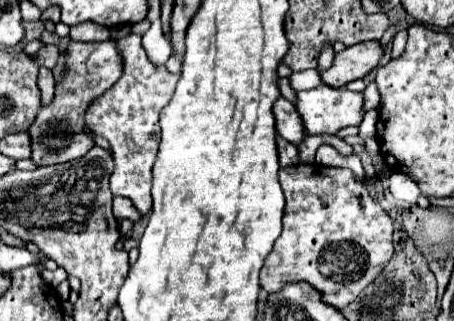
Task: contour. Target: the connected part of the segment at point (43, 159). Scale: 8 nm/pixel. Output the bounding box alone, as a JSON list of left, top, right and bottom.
[28,39,124,165]

